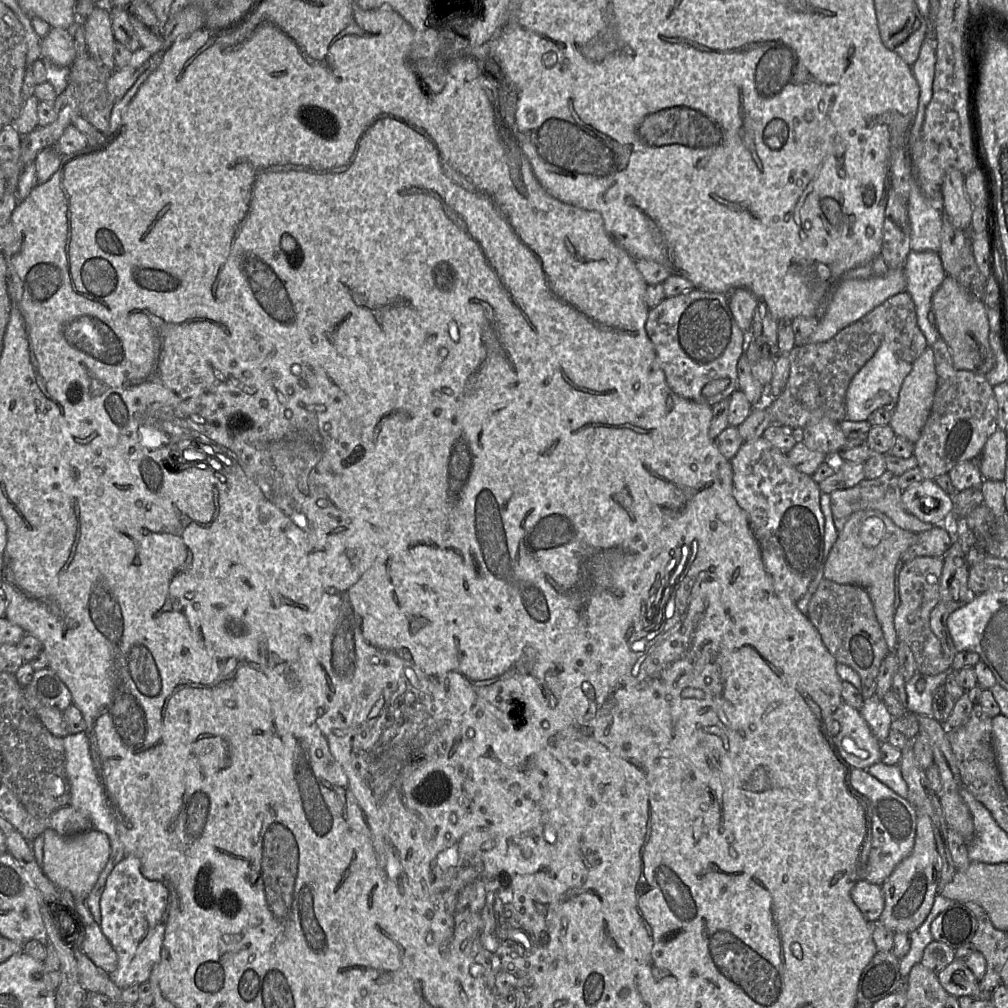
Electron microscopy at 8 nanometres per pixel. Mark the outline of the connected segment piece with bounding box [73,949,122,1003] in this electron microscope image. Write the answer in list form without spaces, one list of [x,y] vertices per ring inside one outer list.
[[[74,949],[73,951],[77,961],[79,982],[86,993],[100,993],[107,996],[113,1003],[122,1003],[122,989],[111,981],[109,974],[97,967],[82,949]]]

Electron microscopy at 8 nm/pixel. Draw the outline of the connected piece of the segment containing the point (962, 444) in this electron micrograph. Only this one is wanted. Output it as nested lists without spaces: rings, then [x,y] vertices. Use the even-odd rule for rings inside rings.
[[[941,337],[933,345],[937,388],[929,418],[914,444],[914,454],[924,479],[934,480],[957,464],[977,460],[987,439],[997,430],[997,401],[985,375],[954,366],[952,353]]]

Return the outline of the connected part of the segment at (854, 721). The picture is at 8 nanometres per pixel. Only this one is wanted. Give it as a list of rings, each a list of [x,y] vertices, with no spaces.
[[[844,701],[829,718],[827,731],[841,757],[852,768],[867,769],[880,762],[881,743],[860,711]]]

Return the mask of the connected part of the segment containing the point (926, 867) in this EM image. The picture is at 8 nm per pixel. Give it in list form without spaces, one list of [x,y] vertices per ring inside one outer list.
[[[918,812],[916,836],[911,853],[904,858],[882,884],[884,897],[883,911],[875,924],[881,924],[888,930],[912,933],[926,919],[934,899],[937,895],[937,886],[940,878],[940,860],[934,836],[934,827],[931,817]]]

